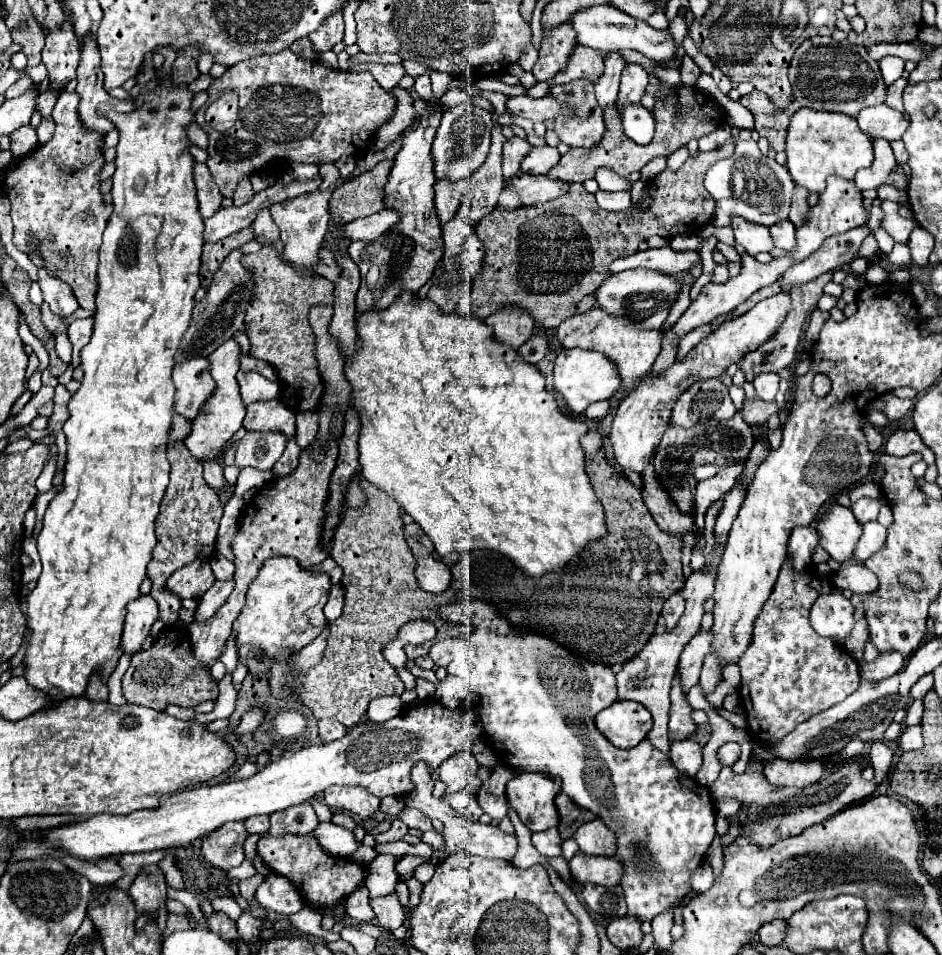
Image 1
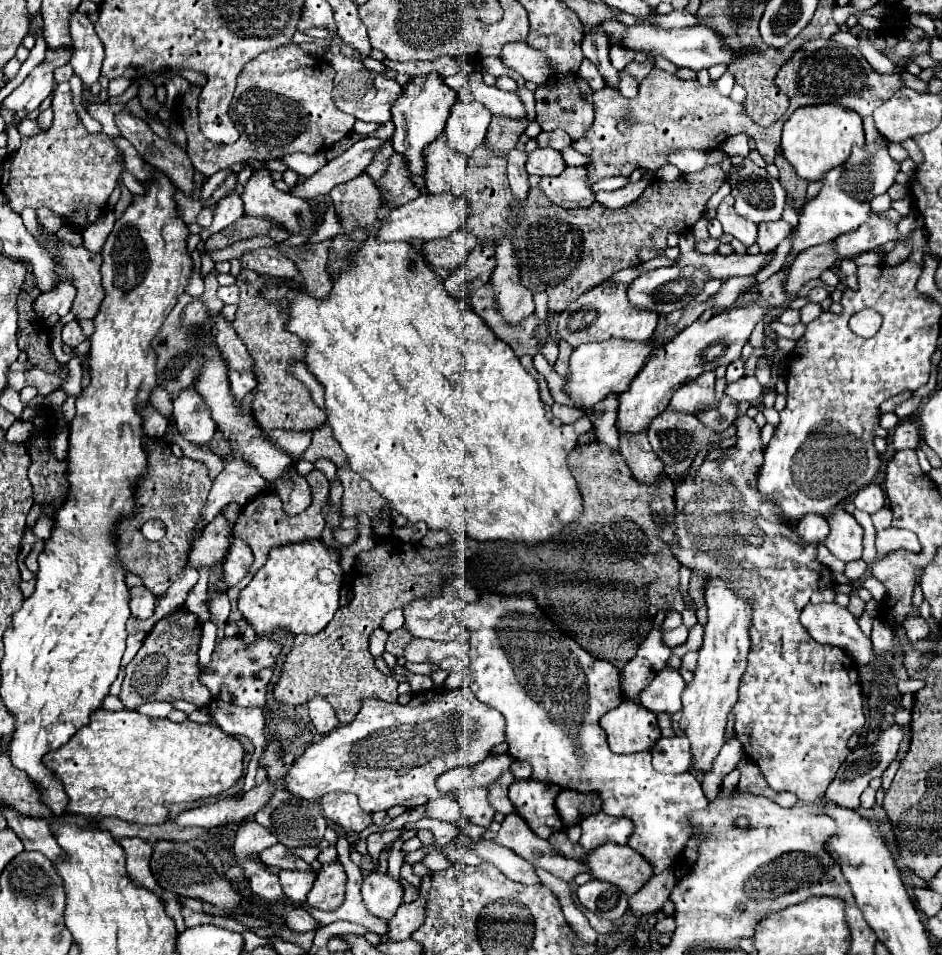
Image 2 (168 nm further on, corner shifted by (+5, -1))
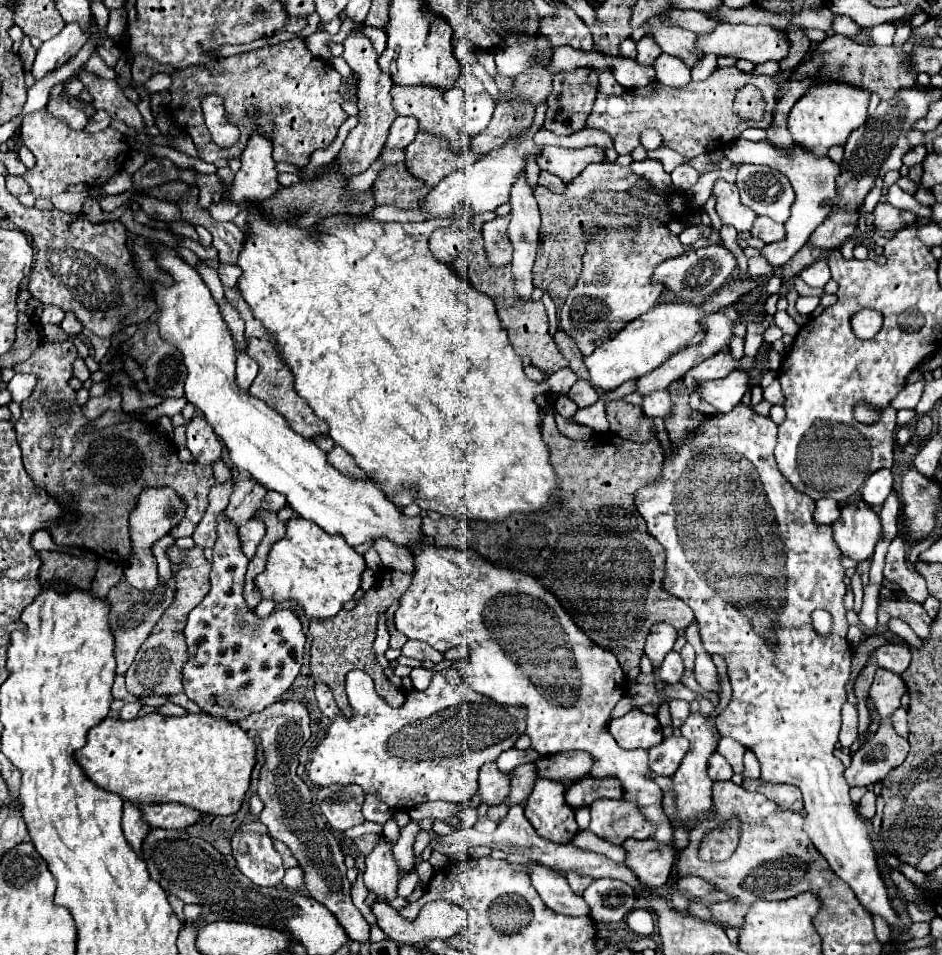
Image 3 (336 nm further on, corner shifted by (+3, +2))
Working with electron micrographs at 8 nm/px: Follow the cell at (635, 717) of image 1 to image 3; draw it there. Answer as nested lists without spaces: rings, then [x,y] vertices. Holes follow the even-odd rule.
[[[640,709],[628,711],[624,717],[612,719],[608,731],[622,749],[650,749],[654,745],[660,745],[664,739],[658,719],[654,715],[642,713]]]

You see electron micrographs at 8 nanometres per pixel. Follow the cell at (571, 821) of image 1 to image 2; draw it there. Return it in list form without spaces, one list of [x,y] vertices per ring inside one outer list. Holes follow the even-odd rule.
[[[562,790],[556,798],[556,808],[566,826],[578,824],[590,814],[596,814],[602,810],[602,800],[596,792],[580,794],[574,790]]]

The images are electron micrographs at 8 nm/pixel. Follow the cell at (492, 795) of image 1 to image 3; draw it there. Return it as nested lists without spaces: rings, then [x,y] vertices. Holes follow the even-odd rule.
[[[526,763],[516,767],[510,775],[510,795],[508,795],[508,805],[518,805],[524,803],[532,791],[532,785],[536,781],[536,767],[534,763]]]

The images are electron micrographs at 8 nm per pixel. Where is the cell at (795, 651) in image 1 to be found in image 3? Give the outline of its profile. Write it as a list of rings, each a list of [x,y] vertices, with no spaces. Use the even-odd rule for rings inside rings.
[[[738,403],[730,413],[716,413],[710,421],[702,423],[694,437],[688,439],[682,447],[674,447],[672,455],[664,461],[664,469],[662,469],[662,479],[660,483],[652,483],[644,489],[636,491],[636,509],[640,511],[640,515],[644,517],[646,525],[648,525],[648,533],[652,537],[656,537],[664,549],[666,549],[666,579],[664,579],[664,589],[670,591],[674,597],[682,599],[686,605],[692,607],[694,617],[700,625],[700,635],[702,635],[702,643],[704,649],[708,653],[718,653],[726,659],[728,663],[728,675],[730,675],[730,683],[732,683],[732,699],[728,703],[728,707],[716,717],[716,727],[720,735],[728,735],[736,741],[740,741],[746,749],[754,751],[760,767],[762,767],[762,779],[770,781],[770,783],[790,783],[796,785],[802,791],[804,797],[804,811],[808,813],[806,817],[806,833],[812,839],[812,843],[816,845],[816,849],[826,857],[826,861],[830,863],[830,867],[836,871],[836,875],[846,881],[852,891],[856,893],[856,899],[872,913],[872,915],[880,915],[894,933],[904,935],[908,931],[908,927],[904,925],[902,917],[894,911],[892,903],[890,903],[890,895],[884,883],[884,877],[880,873],[878,867],[878,855],[874,851],[872,839],[870,839],[870,821],[864,819],[858,809],[856,803],[850,799],[850,787],[844,781],[844,765],[842,761],[834,755],[836,743],[838,743],[838,733],[840,733],[840,725],[842,725],[842,715],[840,709],[846,703],[848,695],[846,695],[846,685],[850,681],[850,661],[852,661],[852,651],[850,651],[850,643],[846,641],[846,631],[848,631],[848,621],[844,617],[846,607],[842,597],[846,595],[846,583],[844,583],[844,569],[840,565],[840,549],[836,549],[834,537],[832,537],[832,527],[830,525],[816,525],[812,519],[812,511],[814,511],[814,501],[808,499],[804,493],[796,491],[778,471],[778,465],[774,461],[774,445],[776,445],[776,425],[772,423],[770,417],[758,415],[756,411],[752,411],[748,405]],[[814,609],[826,609],[834,615],[834,631],[830,635],[818,635],[810,623],[810,613]]]

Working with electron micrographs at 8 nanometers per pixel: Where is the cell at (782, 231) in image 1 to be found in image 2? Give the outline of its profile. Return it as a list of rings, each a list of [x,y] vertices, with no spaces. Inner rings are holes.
[[[784,220],[758,224],[758,238],[756,244],[760,246],[760,252],[774,252],[776,246],[790,234],[792,226]]]

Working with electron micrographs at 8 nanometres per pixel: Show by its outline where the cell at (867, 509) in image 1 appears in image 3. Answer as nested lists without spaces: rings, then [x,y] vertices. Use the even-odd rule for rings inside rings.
[[[880,469],[866,479],[862,487],[862,499],[868,505],[882,505],[890,491],[892,491],[892,473],[890,469]]]

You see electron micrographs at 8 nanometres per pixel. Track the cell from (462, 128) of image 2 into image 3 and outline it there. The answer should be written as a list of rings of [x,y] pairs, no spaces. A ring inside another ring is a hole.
[[[490,95],[472,97],[468,101],[466,111],[464,111],[464,125],[462,127],[464,127],[466,135],[470,135],[470,137],[480,135],[488,127],[492,113],[494,113],[494,107],[496,107],[496,103]]]

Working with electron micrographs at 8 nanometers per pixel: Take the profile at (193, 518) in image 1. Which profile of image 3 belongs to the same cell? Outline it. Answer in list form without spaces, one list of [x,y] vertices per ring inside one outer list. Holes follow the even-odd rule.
[[[66,339],[62,343],[42,343],[30,359],[14,367],[14,371],[38,375],[38,385],[22,403],[22,417],[14,429],[28,475],[40,489],[58,499],[66,511],[56,523],[48,525],[54,543],[86,549],[116,563],[130,559],[128,513],[148,487],[172,487],[186,501],[184,519],[170,535],[174,539],[190,537],[208,505],[208,491],[214,485],[212,467],[182,463],[174,443],[158,431],[148,431],[144,421],[122,421],[96,431],[88,429],[90,421],[80,413],[80,405],[74,401],[76,393],[68,387],[76,357],[76,345]],[[96,451],[108,451],[108,457],[96,457]]]

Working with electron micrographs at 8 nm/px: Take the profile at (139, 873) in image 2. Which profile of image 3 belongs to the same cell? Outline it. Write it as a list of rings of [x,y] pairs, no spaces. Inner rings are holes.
[[[124,803],[124,815],[122,815],[122,831],[126,841],[132,845],[132,849],[142,855],[142,843],[150,831],[150,827],[142,821],[142,813],[132,803]]]

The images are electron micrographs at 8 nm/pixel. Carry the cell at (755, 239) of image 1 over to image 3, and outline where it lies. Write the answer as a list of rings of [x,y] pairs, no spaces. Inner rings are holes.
[[[718,179],[712,193],[718,199],[716,201],[716,213],[724,225],[732,225],[738,231],[750,231],[752,229],[756,213],[740,203],[740,195],[738,195],[734,183]]]

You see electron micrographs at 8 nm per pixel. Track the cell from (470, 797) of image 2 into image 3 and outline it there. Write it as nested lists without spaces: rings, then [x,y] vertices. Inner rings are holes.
[[[486,763],[480,769],[480,779],[478,779],[478,793],[482,803],[488,807],[504,803],[510,791],[510,779],[508,775],[502,775],[496,767],[496,763]]]

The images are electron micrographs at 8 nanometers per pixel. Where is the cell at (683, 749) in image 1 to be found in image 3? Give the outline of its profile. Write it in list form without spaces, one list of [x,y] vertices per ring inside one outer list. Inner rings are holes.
[[[672,735],[672,737],[664,739],[660,745],[652,747],[648,751],[650,753],[650,769],[656,775],[672,777],[676,773],[676,769],[680,767],[680,761],[688,749],[690,749],[690,741],[684,739],[682,735]]]

